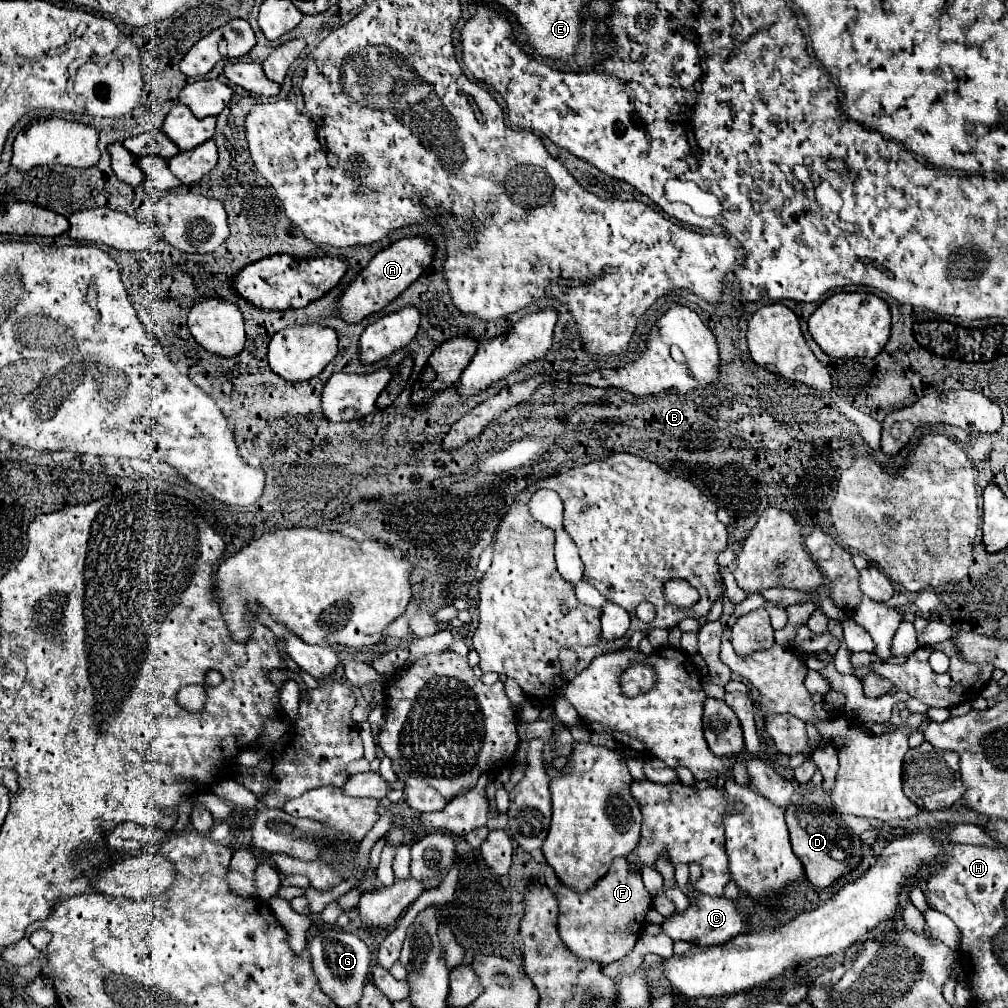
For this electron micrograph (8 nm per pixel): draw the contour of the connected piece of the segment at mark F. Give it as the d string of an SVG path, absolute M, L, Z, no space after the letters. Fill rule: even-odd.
M615 858L609 872L585 892L577 892L559 884L555 892L559 900L559 936L563 944L579 958L611 964L625 958L645 926L645 914L651 908L649 892L643 886L637 868L627 858Z

